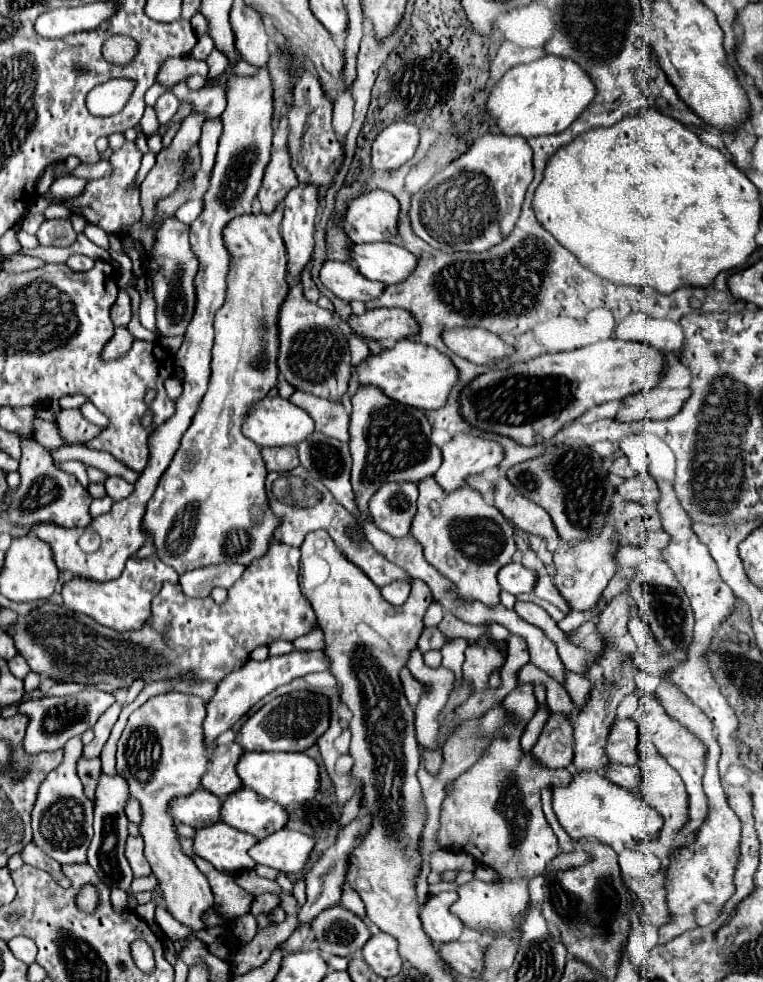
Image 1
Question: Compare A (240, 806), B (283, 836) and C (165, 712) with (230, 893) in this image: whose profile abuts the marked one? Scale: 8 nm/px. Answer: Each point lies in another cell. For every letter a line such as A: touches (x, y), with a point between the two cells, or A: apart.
A: apart
B: apart
C: touches (207, 880)

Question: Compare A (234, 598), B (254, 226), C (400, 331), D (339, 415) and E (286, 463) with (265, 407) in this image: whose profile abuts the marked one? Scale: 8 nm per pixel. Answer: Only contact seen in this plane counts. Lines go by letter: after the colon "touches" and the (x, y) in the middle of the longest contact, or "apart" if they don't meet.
A: apart
B: touches (245, 420)
C: apart
D: touches (305, 411)
E: touches (278, 446)

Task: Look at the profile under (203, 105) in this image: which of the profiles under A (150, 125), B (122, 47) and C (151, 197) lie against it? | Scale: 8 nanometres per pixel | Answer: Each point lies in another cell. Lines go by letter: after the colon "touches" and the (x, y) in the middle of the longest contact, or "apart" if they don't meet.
A: apart
B: apart
C: touches (200, 114)

